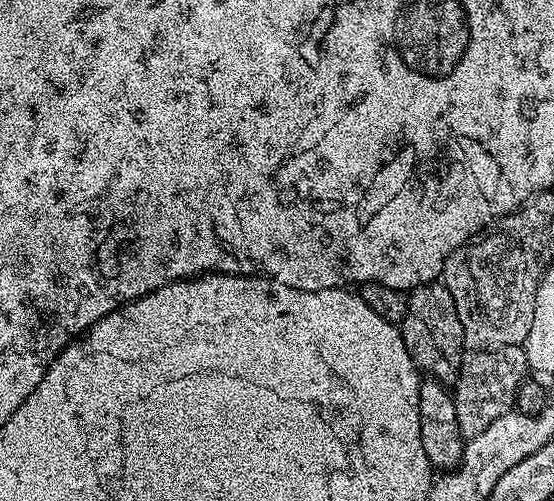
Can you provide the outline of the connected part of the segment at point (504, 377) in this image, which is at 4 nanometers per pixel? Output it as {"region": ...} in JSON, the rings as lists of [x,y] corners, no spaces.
{"region":[[[508,344],[506,348],[469,350],[461,359],[457,383],[451,391],[455,402],[455,418],[459,418],[461,435],[468,438],[483,434],[495,418],[503,418],[517,403],[519,386],[530,375],[527,354],[520,344]]]}

